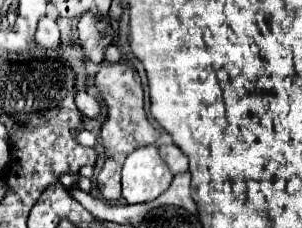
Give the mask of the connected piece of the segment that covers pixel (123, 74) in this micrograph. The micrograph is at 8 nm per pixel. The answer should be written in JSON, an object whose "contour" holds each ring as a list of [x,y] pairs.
{"contour":[[[127,63],[101,65],[101,71],[95,77],[95,87],[99,91],[97,97],[101,101],[105,101],[107,109],[109,109],[109,117],[103,123],[103,131],[101,131],[101,139],[103,139],[103,145],[107,149],[105,151],[107,159],[105,159],[105,165],[97,177],[97,185],[99,185],[103,199],[113,203],[113,201],[121,199],[121,167],[123,167],[125,157],[139,147],[155,145],[157,139],[161,137],[161,133],[149,123],[149,119],[145,115],[141,79],[133,67],[129,67]]]}

